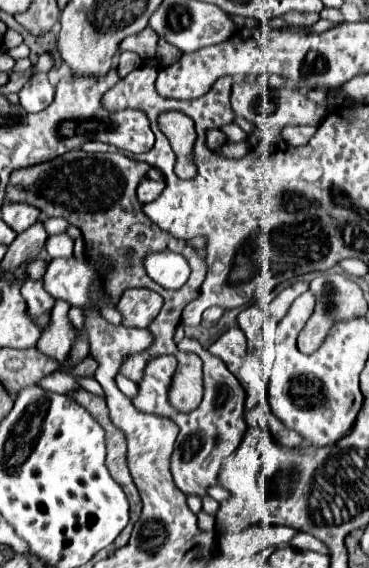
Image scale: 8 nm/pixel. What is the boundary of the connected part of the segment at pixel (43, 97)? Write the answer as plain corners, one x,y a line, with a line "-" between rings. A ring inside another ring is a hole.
36,74
20,90
20,104
26,112
42,112
54,100
54,86
48,82
46,74

